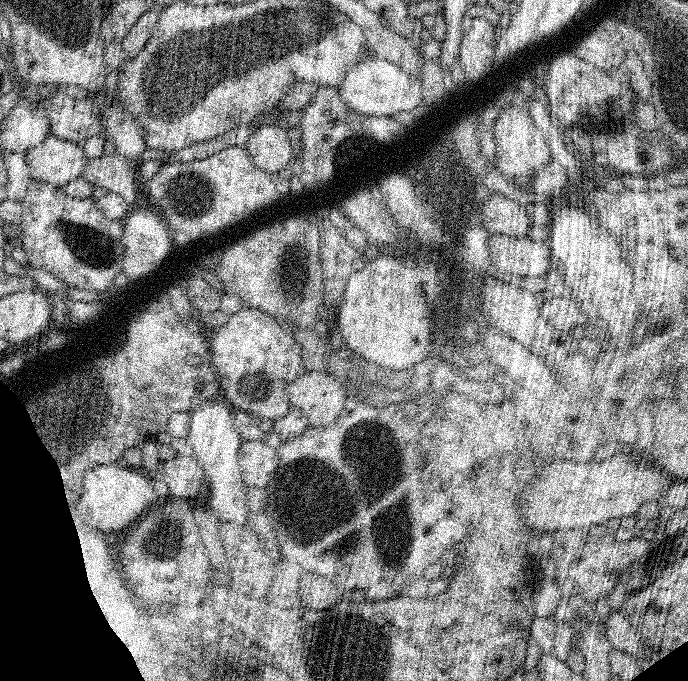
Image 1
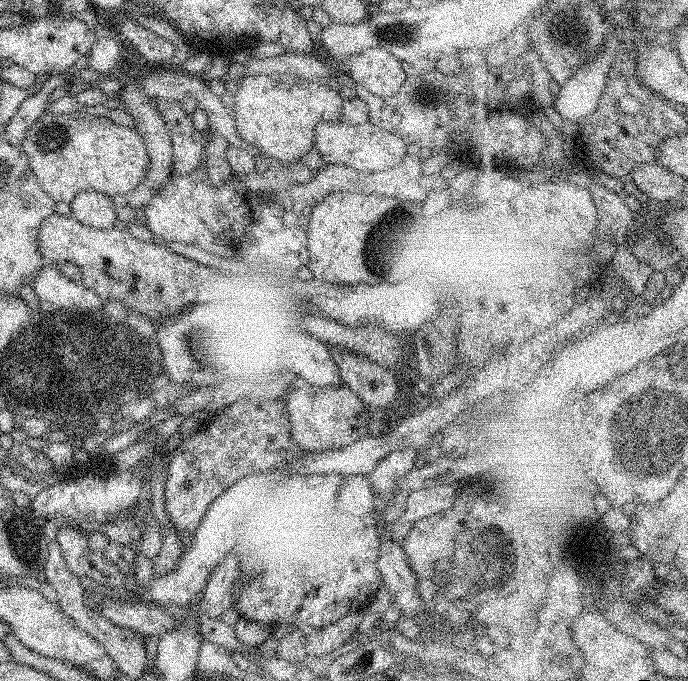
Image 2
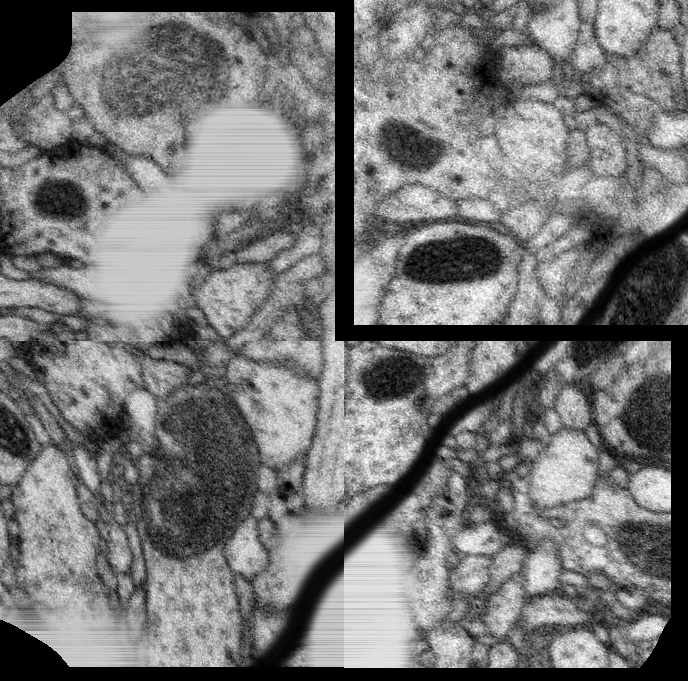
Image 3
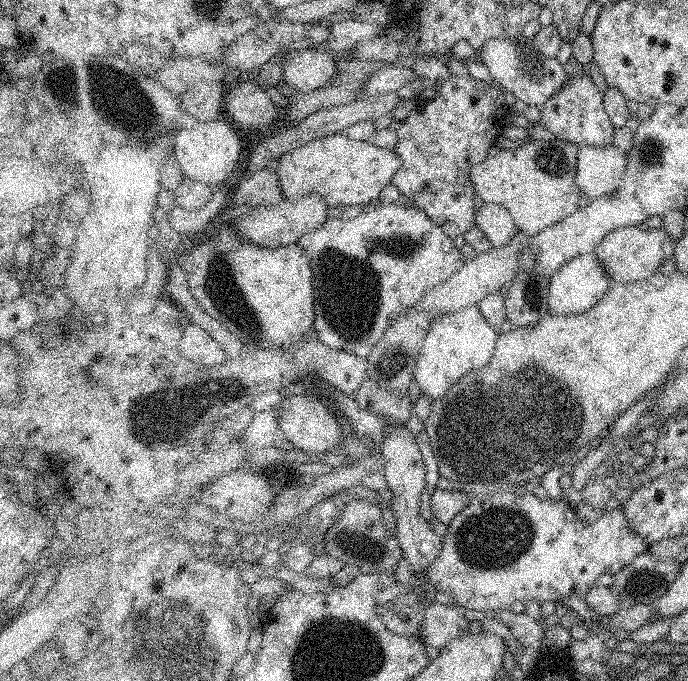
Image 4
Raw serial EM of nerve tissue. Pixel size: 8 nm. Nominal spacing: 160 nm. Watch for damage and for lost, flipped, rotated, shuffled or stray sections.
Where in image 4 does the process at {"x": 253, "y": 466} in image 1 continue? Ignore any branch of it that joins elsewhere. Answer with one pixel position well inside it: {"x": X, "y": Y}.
{"x": 211, "y": 151}

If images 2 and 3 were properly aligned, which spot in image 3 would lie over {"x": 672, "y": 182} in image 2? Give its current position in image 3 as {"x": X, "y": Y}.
{"x": 599, "y": 13}

